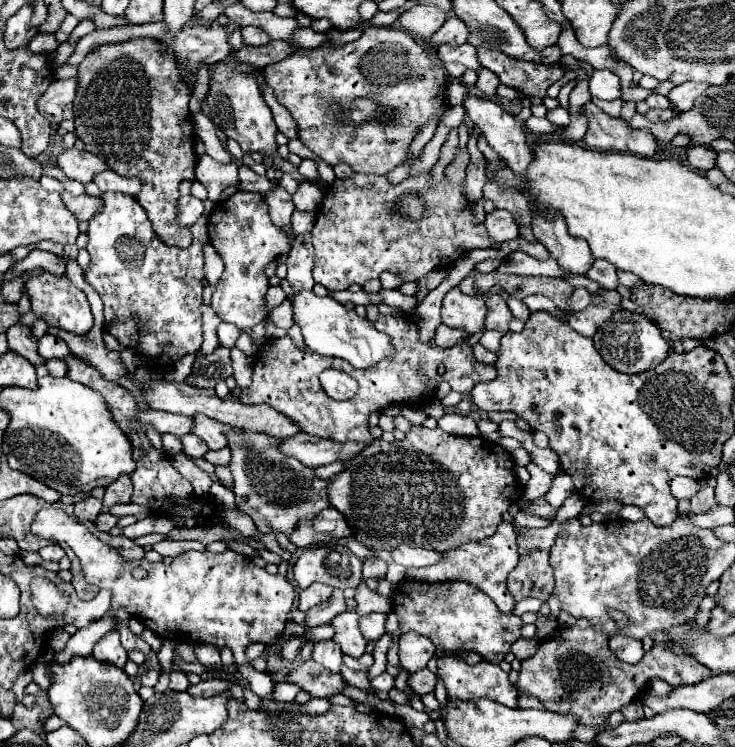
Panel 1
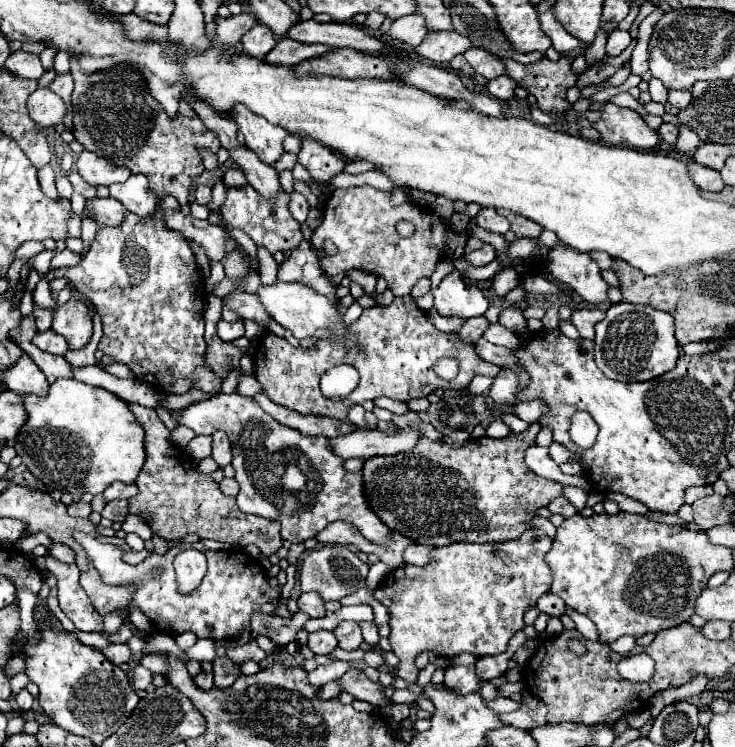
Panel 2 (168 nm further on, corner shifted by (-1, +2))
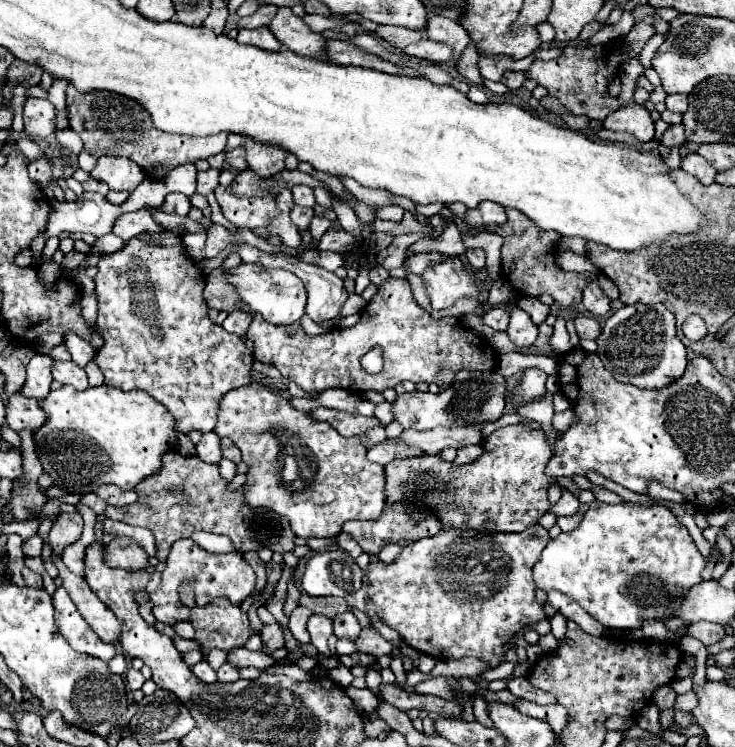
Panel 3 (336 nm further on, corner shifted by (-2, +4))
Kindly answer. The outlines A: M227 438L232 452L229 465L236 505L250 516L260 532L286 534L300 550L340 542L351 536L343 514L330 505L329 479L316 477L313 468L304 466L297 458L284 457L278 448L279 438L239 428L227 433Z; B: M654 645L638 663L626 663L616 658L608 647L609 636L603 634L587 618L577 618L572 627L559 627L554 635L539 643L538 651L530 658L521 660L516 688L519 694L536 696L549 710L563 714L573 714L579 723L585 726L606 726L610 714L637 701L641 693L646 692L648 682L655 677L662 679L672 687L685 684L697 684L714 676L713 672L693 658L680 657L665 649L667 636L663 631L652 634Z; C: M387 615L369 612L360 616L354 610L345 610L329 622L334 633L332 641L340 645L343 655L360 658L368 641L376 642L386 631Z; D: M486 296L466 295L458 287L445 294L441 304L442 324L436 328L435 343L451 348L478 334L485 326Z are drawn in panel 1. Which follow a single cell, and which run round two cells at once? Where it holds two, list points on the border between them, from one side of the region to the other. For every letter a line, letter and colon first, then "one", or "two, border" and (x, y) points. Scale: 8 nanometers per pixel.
A: two, border (329, 505), (310, 518), (302, 518), (292, 528), (289, 535)
B: one
C: two, border (361, 616), (358, 620), (358, 627), (360, 632), (369, 640)
D: two, border (442, 323), (452, 328), (458, 328), (469, 336)

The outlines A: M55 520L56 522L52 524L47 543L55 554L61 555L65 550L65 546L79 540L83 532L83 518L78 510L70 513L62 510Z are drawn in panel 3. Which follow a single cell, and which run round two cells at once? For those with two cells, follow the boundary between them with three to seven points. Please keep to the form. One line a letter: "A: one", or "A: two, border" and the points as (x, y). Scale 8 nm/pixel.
A: one

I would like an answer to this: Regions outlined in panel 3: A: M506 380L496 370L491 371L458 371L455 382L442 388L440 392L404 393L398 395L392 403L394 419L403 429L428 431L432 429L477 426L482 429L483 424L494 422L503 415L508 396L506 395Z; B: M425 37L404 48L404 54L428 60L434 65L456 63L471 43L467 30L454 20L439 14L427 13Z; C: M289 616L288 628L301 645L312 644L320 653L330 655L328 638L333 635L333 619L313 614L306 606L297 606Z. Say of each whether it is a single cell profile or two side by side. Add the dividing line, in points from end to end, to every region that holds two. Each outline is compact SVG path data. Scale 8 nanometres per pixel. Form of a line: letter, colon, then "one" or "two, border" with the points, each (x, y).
A: one
B: two, border (425, 37), (427, 36), (431, 40), (442, 41), (448, 45), (452, 50), (450, 61)
C: two, border (313, 614), (306, 623), (310, 642)

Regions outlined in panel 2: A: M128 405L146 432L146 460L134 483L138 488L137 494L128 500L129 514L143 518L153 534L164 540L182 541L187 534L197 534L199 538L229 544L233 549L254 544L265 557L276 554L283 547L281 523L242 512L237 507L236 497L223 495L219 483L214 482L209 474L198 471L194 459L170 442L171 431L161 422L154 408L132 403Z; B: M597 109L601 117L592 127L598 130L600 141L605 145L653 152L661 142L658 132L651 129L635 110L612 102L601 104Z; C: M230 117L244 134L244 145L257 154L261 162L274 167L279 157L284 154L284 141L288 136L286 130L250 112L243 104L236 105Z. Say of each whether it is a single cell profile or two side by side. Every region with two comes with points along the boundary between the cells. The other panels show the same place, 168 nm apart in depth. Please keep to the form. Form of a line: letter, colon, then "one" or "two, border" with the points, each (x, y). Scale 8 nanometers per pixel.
A: one
B: one
C: one

